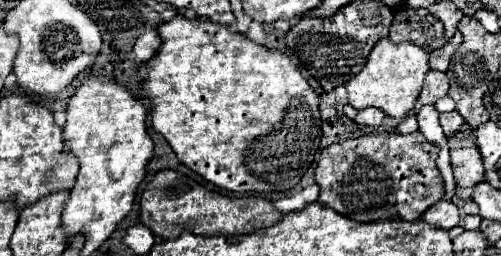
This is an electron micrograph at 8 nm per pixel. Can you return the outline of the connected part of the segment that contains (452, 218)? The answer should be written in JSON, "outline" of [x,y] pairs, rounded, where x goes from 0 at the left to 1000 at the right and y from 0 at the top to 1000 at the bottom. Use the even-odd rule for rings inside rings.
{"outline":[[[876,781],[872,797],[864,797],[856,820],[844,828],[844,859],[872,883],[872,891],[904,891],[916,875],[920,859],[920,820],[904,781]]]}

